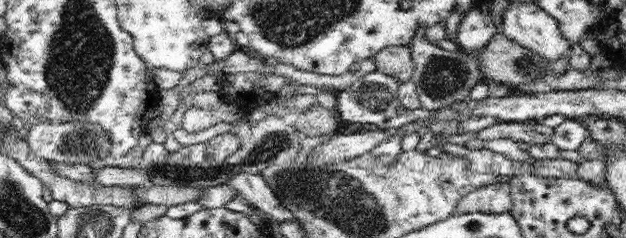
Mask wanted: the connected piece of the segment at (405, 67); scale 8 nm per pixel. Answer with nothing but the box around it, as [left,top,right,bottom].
[375,46,416,83]

